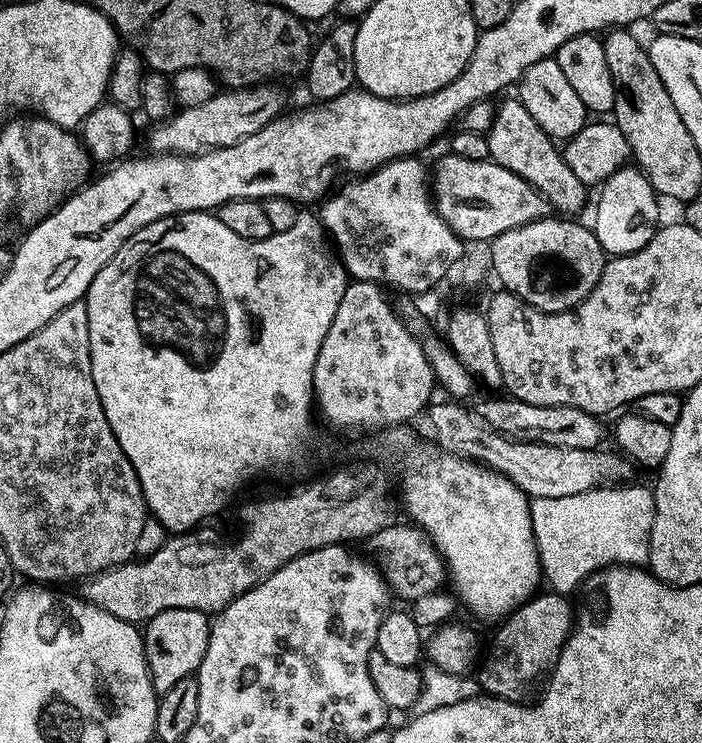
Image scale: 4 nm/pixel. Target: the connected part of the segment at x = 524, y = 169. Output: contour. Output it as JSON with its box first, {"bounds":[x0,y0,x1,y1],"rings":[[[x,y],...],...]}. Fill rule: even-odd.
{"bounds":[486,98,589,218],"rings":[[[519,98],[499,101],[496,118],[486,135],[490,158],[495,164],[506,166],[506,170],[518,174],[518,178],[526,178],[526,182],[538,189],[546,198],[549,207],[557,213],[568,218],[581,215],[579,212],[588,204],[589,185],[584,184],[582,178],[574,174],[574,170],[570,170],[557,141],[548,136],[546,130],[538,126],[538,122],[534,122],[530,110],[522,106]]]}

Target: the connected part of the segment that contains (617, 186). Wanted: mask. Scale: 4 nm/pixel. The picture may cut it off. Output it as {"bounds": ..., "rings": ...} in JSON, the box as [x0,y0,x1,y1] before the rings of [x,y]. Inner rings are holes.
{"bounds":[594,166,660,257],"rings":[[[636,166],[617,170],[599,189],[600,201],[596,204],[594,231],[598,242],[609,257],[629,256],[646,246],[654,238],[660,220],[658,193],[652,188],[648,177]]]}

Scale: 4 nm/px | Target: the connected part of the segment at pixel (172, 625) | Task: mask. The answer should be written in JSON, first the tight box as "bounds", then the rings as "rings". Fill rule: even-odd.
{"bounds":[143,608,212,694],"rings":[[[171,608],[159,612],[153,620],[149,620],[143,629],[144,653],[150,670],[152,684],[157,693],[163,694],[178,682],[196,674],[207,652],[210,642],[212,624],[209,613],[185,608]]]}

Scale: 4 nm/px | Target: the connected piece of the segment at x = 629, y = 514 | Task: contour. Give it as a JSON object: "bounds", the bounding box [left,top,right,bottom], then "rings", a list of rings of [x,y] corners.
{"bounds":[530,482,656,594],"rings":[[[624,482],[619,486],[591,488],[570,498],[535,498],[530,503],[534,542],[538,546],[540,570],[547,587],[561,594],[572,594],[585,579],[609,566],[644,566],[648,562],[648,543],[656,517],[656,497],[651,487]]]}

